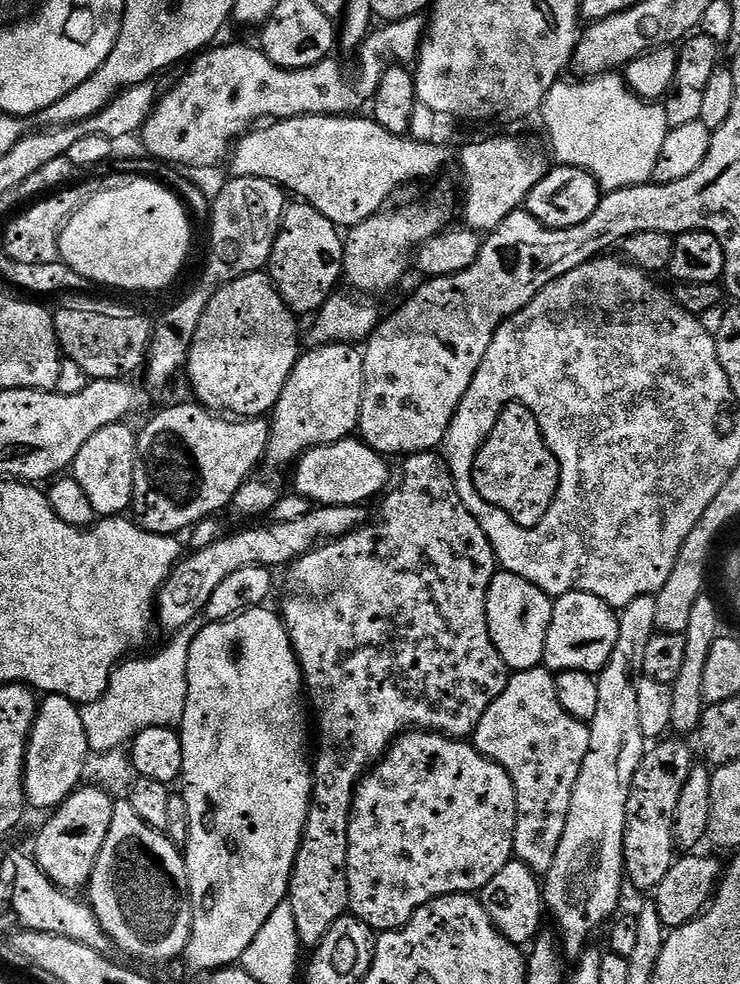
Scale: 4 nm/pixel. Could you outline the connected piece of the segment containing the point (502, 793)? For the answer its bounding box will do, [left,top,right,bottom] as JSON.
[343,730,516,933]

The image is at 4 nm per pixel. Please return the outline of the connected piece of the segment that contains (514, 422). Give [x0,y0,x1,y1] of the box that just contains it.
[470,403,557,526]

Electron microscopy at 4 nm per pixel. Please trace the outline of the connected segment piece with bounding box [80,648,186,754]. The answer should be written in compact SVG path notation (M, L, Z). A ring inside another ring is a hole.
M168 648L157 660L127 660L107 677L102 695L85 703L80 713L85 738L93 753L113 752L121 747L119 744L124 739L127 741L140 729L167 725L172 716L172 703L185 687L186 656L183 651Z

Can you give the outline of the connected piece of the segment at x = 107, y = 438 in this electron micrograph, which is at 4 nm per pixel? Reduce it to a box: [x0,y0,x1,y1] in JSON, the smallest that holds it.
[70,422,137,518]

